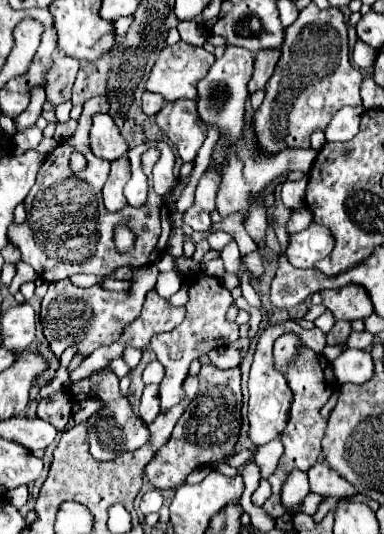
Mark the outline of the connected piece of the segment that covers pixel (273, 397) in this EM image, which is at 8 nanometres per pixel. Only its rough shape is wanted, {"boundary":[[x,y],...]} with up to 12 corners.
{"boundary":[[297,322],[269,326],[249,374],[249,440],[263,446],[287,426],[291,388],[271,348],[287,332],[321,354],[325,334]]}

